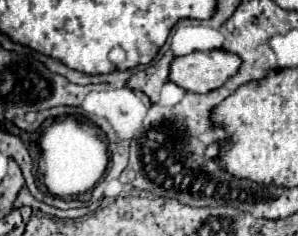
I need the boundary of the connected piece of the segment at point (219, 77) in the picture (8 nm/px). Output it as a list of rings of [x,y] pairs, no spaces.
[[[227,50],[191,52],[179,56],[171,64],[169,80],[187,92],[207,94],[223,86],[241,68],[241,58],[237,54],[227,54]]]

